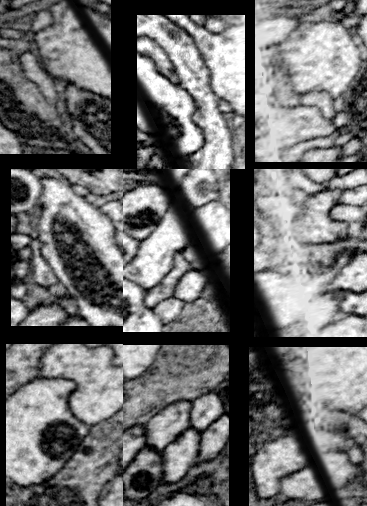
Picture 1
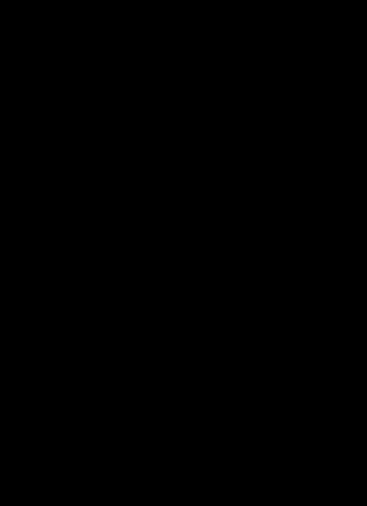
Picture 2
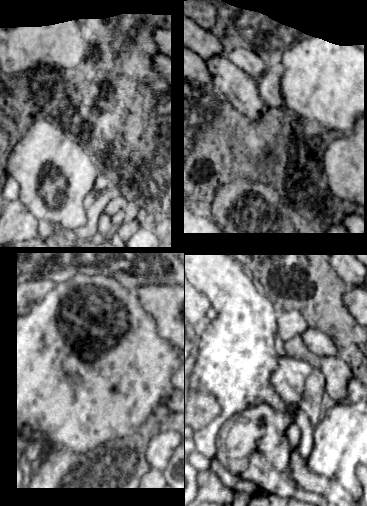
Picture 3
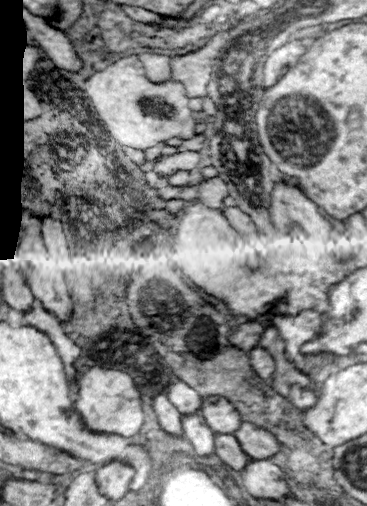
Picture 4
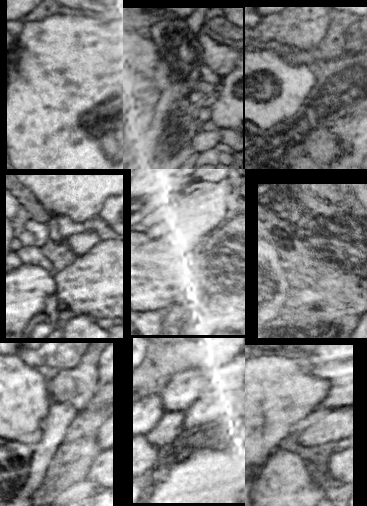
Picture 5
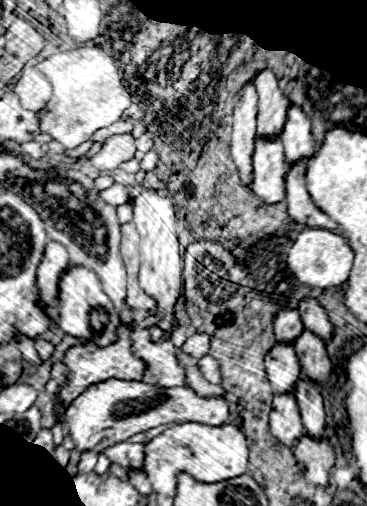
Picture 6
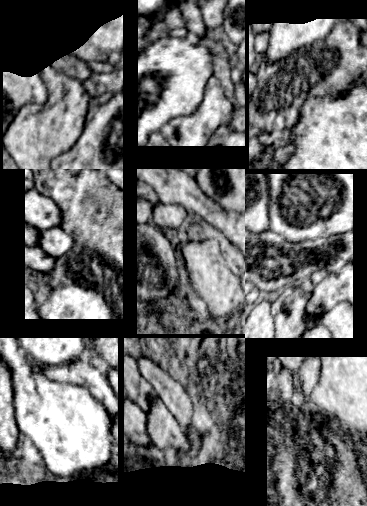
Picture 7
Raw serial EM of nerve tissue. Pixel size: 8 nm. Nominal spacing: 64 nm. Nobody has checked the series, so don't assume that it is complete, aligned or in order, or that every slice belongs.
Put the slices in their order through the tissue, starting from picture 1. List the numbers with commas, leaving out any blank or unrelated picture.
1, 7, 6, 4, 3, 5

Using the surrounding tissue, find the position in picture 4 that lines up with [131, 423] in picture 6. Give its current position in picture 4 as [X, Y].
[366, 330]

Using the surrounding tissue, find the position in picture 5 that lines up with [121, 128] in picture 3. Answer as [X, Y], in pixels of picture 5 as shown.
[316, 159]

